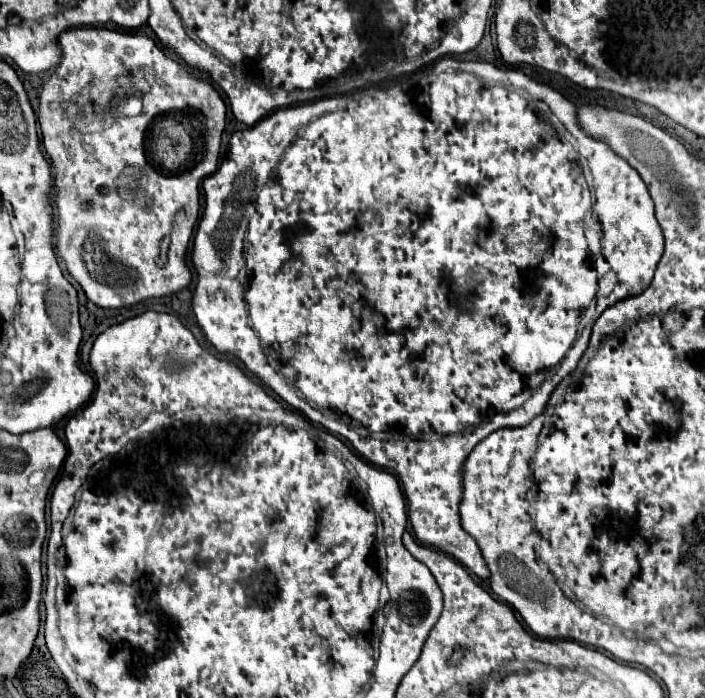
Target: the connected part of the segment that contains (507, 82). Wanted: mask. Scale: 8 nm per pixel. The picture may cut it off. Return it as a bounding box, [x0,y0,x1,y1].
[191,57,663,579]

